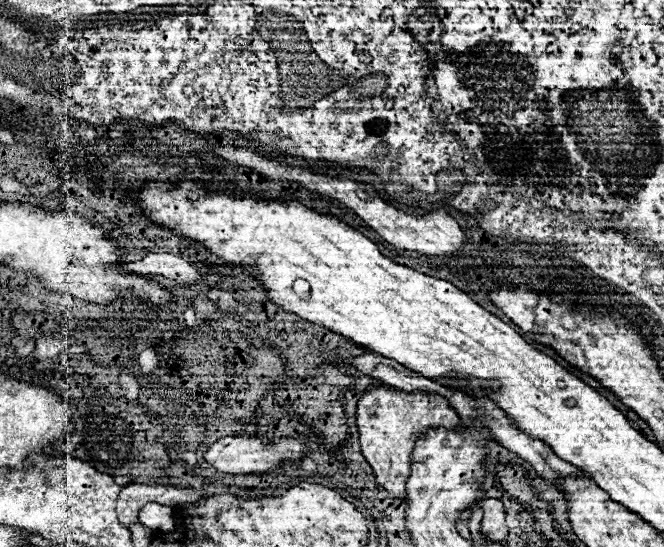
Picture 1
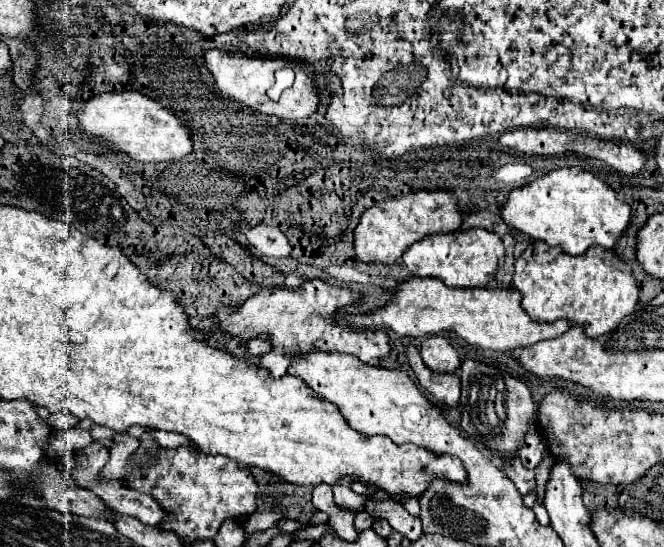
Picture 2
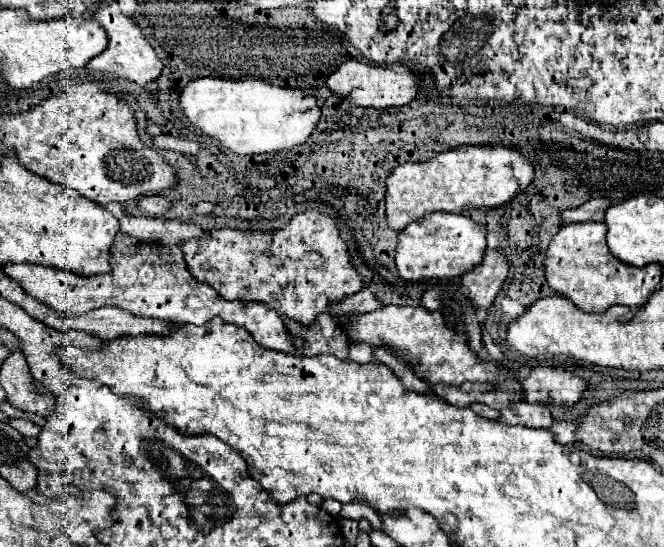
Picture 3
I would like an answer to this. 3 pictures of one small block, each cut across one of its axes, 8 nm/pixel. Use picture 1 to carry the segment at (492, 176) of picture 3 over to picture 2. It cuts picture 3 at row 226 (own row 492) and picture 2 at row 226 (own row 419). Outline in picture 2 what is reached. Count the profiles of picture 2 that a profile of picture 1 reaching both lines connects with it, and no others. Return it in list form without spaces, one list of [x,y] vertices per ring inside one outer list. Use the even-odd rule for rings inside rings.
[[[422,190],[406,198],[390,198],[368,208],[354,230],[354,250],[362,262],[394,264],[414,242],[430,234],[452,234],[456,228],[460,228],[460,224],[462,218],[452,194]]]

